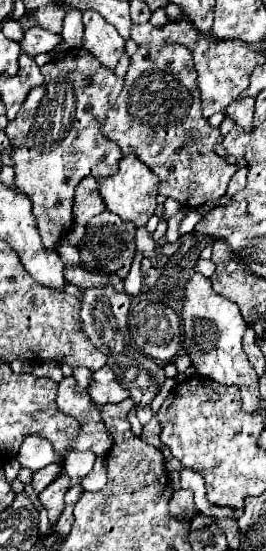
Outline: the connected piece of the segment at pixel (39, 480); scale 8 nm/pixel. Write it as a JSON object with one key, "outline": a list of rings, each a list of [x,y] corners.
{"outline":[[[51,463],[51,465],[47,465],[47,467],[39,469],[39,471],[35,471],[33,477],[31,477],[31,485],[33,485],[35,493],[41,493],[61,471],[63,471],[63,467],[55,465],[55,463]]]}

